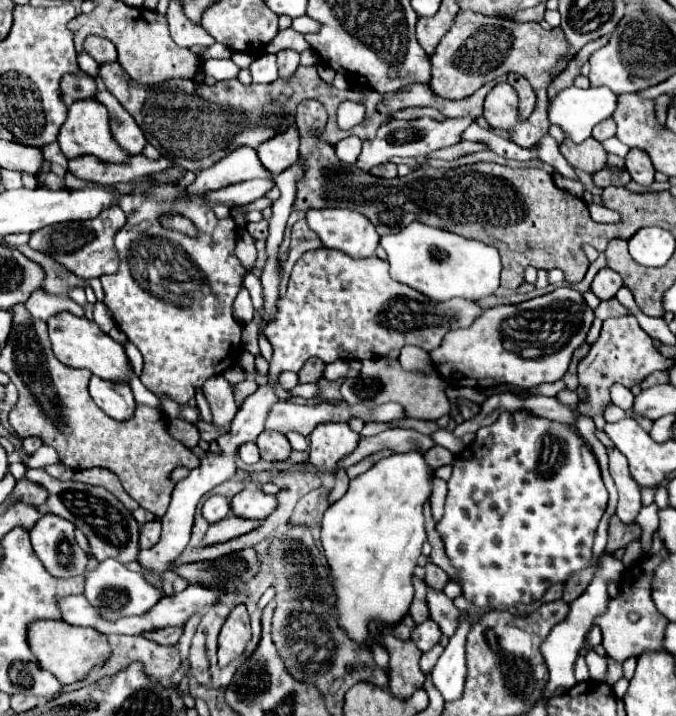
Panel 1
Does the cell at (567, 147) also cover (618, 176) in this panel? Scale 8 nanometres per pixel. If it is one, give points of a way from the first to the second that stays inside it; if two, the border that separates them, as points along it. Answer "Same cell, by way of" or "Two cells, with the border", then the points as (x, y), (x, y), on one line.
Two cells, with the border (592, 175), (598, 172), (598, 170), (601, 170), (606, 165), (607, 153)

